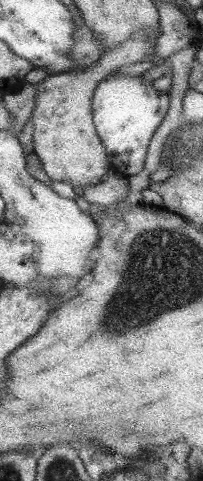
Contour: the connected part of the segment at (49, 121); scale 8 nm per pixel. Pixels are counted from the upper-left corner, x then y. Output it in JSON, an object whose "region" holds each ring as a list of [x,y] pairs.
{"region":[[[139,31],[122,43],[110,48],[100,55],[100,58],[92,65],[81,68],[78,72],[74,70],[64,71],[63,73],[46,75],[44,79],[37,82],[35,103],[31,110],[33,125],[33,152],[41,162],[42,171],[49,176],[51,181],[68,182],[71,186],[80,186],[82,189],[92,184],[98,184],[105,179],[106,172],[109,170],[109,162],[98,135],[96,134],[93,122],[91,105],[97,94],[98,84],[104,80],[118,66],[132,64],[144,59],[144,54],[152,48],[152,40],[157,35],[156,31]]]}

